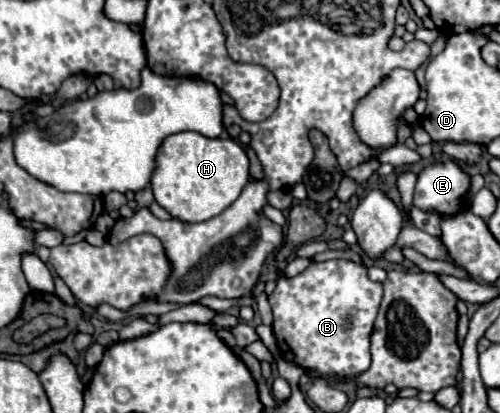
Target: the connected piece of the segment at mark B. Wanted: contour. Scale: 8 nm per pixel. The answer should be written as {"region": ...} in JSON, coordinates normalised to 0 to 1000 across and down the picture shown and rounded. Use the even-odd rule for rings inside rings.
{"region":[[[662,627],[618,642],[606,661],[582,676],[554,676],[554,695],[538,719],[546,748],[546,806],[558,831],[566,869],[594,879],[606,893],[630,893],[646,908],[714,908],[742,884],[738,816],[746,777],[762,738],[762,685],[750,685],[734,666],[734,646],[698,627]]]}

